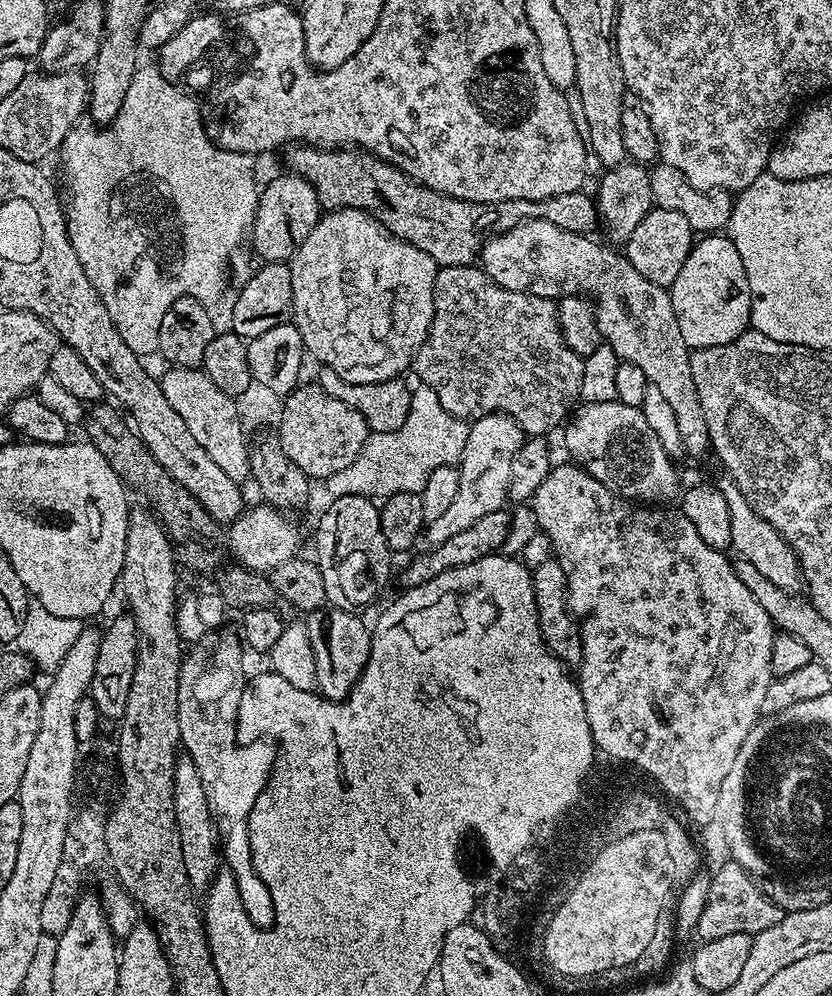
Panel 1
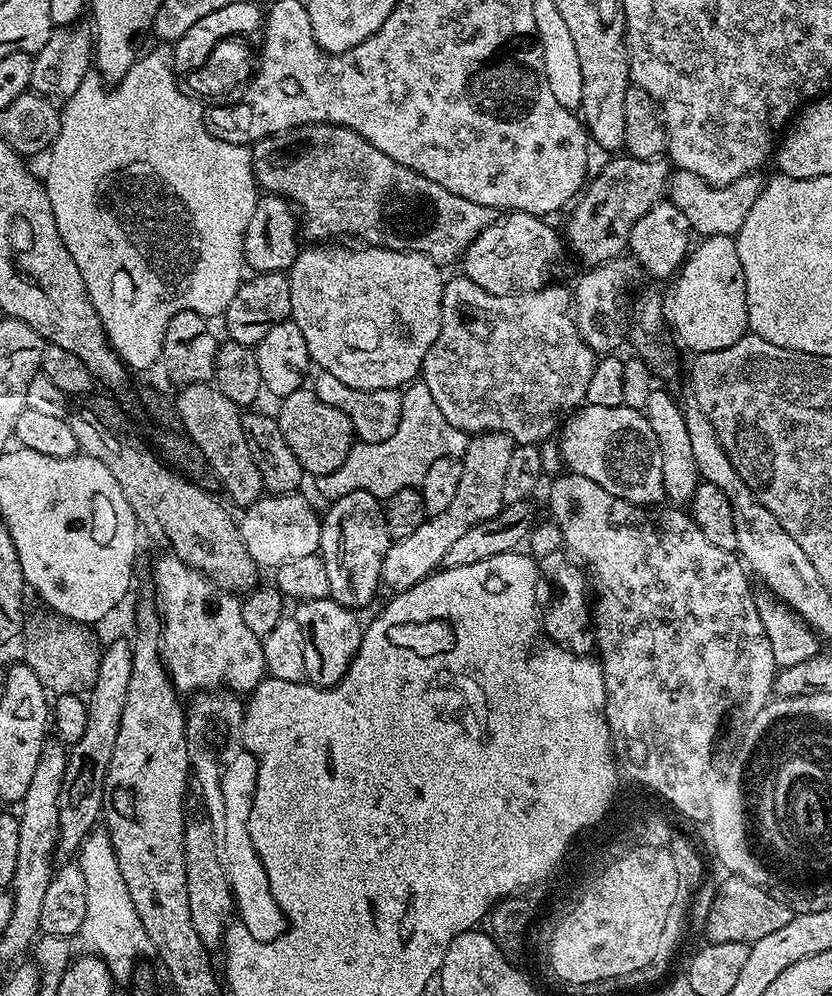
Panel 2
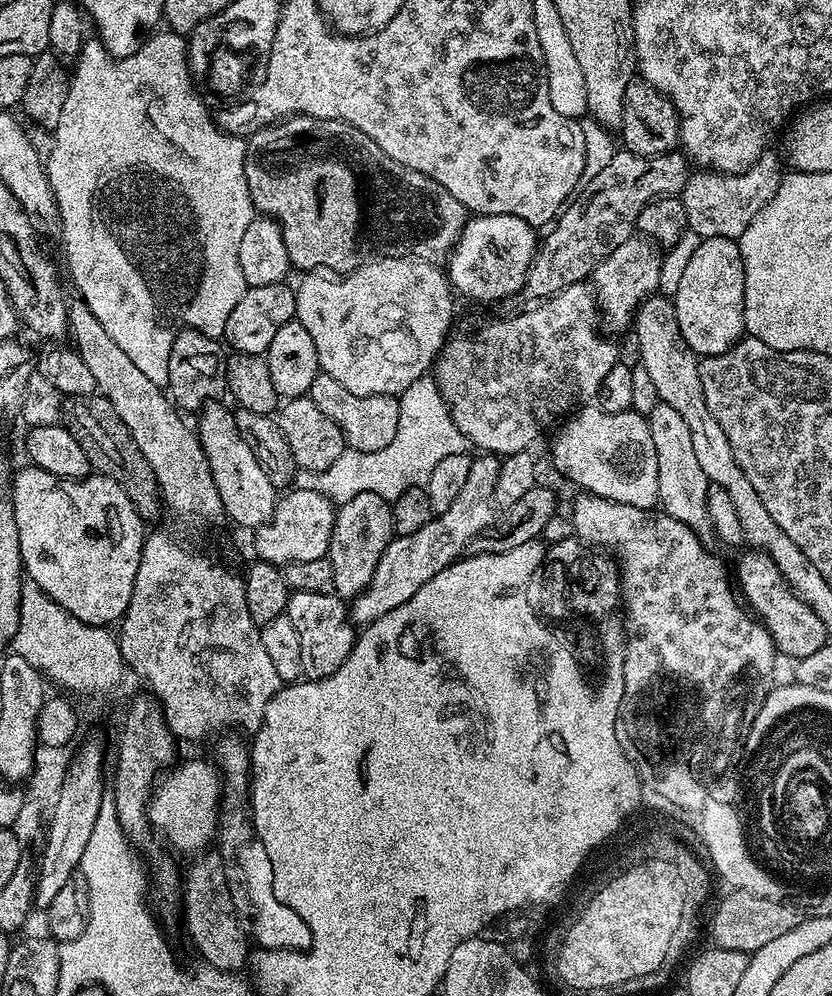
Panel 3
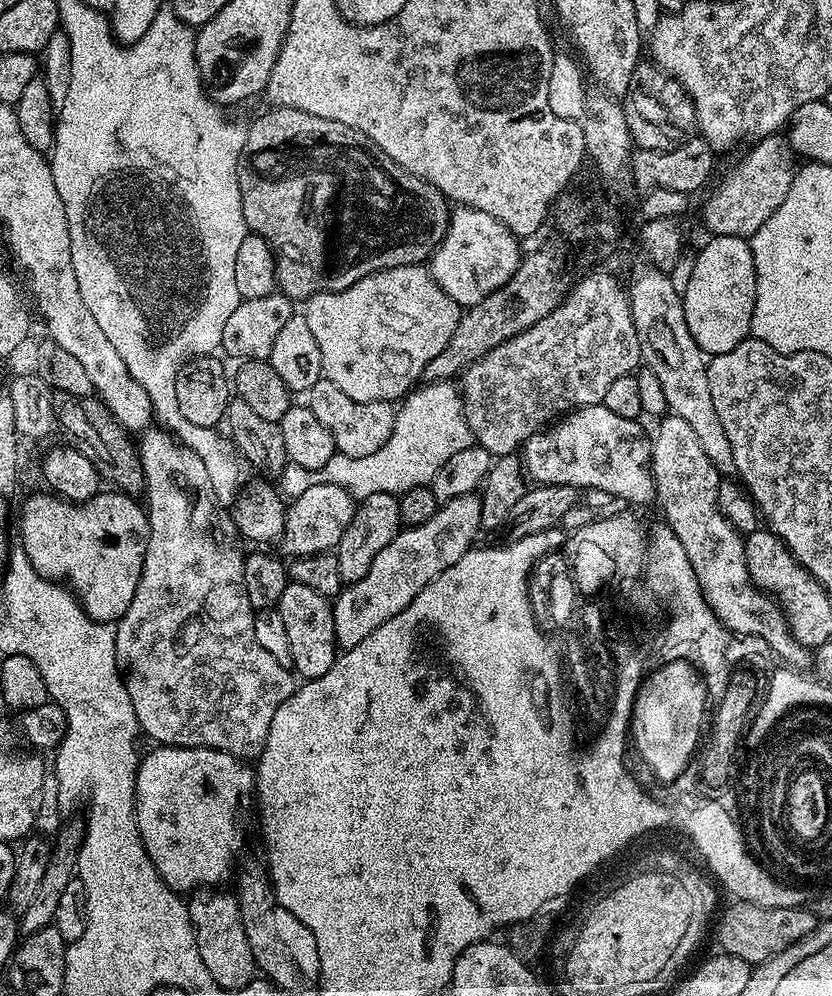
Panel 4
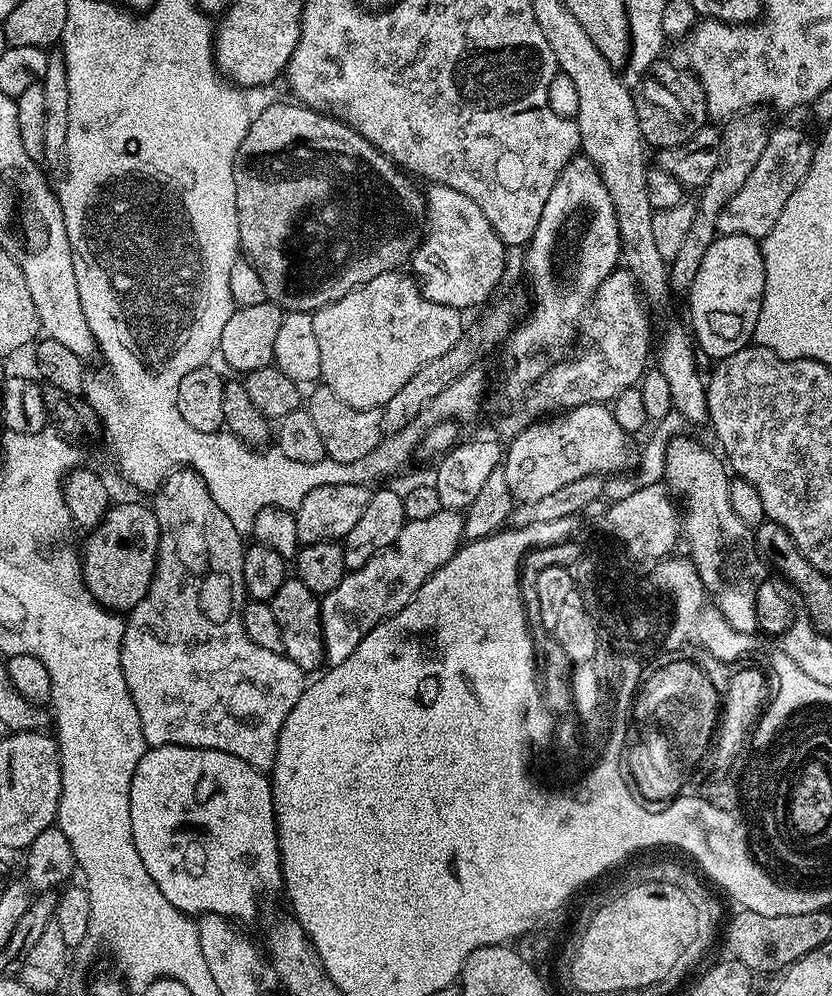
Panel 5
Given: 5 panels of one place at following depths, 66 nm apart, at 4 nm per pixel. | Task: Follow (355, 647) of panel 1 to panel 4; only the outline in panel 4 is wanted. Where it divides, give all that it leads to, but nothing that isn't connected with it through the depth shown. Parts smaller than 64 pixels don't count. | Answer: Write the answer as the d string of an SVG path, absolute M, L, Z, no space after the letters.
M291 582L286 586L286 590L282 590L282 598L276 603L274 610L286 626L286 638L290 638L292 668L304 680L313 680L326 674L336 661L338 645L334 634L332 605L333 601L329 597L318 594L307 586Z

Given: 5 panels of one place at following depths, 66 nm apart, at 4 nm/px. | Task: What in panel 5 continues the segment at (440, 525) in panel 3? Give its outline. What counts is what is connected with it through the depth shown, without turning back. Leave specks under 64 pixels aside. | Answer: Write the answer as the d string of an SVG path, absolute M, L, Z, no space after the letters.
M441 510L431 518L422 518L422 522L407 521L402 534L398 534L386 550L374 554L366 566L345 571L342 582L320 600L325 661L329 665L346 662L346 658L358 650L358 642L362 642L374 626L403 610L464 543L463 515L456 510Z

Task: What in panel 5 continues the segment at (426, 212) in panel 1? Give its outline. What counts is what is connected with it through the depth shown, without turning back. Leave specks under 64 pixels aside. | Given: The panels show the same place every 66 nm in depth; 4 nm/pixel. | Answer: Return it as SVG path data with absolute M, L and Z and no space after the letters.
M300 102L291 103L268 104L260 113L257 111L253 115L252 124L246 130L246 138L242 138L242 146L238 146L238 154L234 158L234 198L238 206L240 246L246 259L256 267L258 278L262 278L268 300L284 309L285 313L313 313L330 302L338 302L338 298L350 294L350 290L361 288L366 282L370 282L370 278L403 269L411 261L412 254L422 239L422 225L426 220L426 196L408 181L411 179L383 152L379 152L367 138L358 134L343 119Z

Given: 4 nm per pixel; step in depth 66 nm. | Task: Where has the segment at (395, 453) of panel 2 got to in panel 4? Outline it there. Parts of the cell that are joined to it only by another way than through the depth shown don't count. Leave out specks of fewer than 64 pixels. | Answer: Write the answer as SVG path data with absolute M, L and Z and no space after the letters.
M433 380L421 383L399 401L396 408L394 434L374 454L366 458L350 458L337 452L318 470L306 470L302 466L289 463L279 473L278 488L285 497L295 498L306 494L310 486L333 484L345 488L354 498L363 498L370 494L390 494L399 497L400 493L414 486L431 485L438 474L442 462L458 450L473 447L474 437L466 422L464 399L460 396L459 387L452 380Z

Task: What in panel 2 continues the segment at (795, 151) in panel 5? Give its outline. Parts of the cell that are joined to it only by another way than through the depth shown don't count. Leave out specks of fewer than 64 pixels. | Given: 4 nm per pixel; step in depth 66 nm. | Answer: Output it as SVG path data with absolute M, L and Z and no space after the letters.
M676 168L668 181L667 199L671 200L686 218L690 218L690 226L697 237L731 236L740 231L742 222L746 222L746 214L750 214L750 206L758 198L762 187L759 175L743 176L732 184L707 184L698 174L690 174L690 170Z

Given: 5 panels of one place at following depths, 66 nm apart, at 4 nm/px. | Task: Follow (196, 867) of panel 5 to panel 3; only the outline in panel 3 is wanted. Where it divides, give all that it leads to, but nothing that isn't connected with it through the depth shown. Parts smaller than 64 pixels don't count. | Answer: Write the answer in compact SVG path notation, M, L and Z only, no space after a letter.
M211 759L188 760L184 765L173 767L163 773L155 785L151 800L148 801L148 822L153 833L160 832L160 836L176 852L192 852L200 854L213 843L218 832L220 819L220 790L222 777L219 768Z

